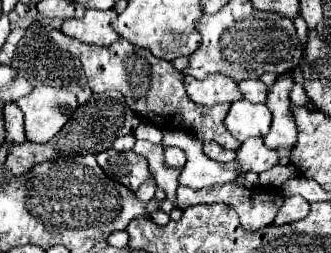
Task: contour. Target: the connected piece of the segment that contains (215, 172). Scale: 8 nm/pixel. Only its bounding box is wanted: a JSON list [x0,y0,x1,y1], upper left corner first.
[163,131,241,189]

